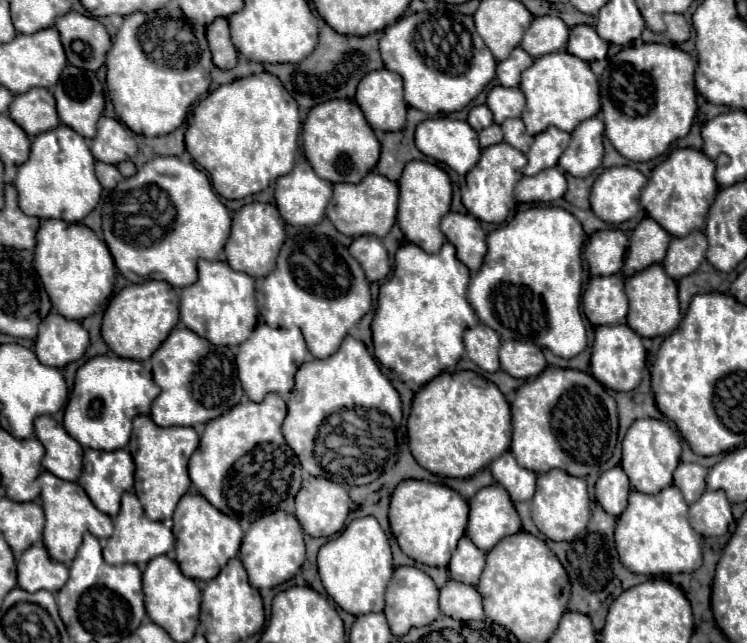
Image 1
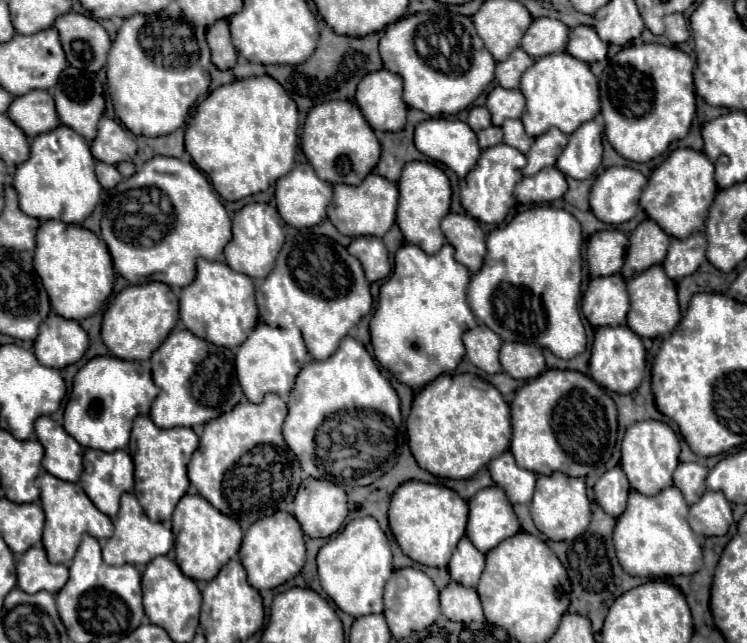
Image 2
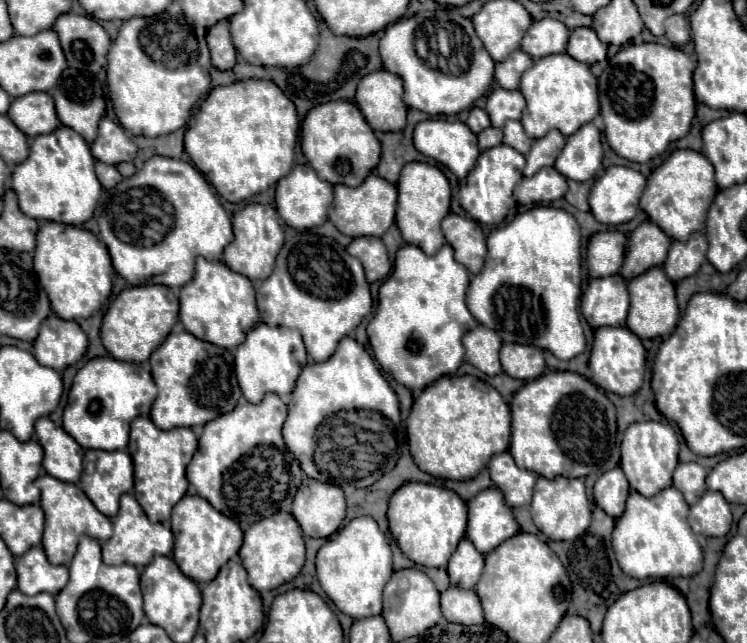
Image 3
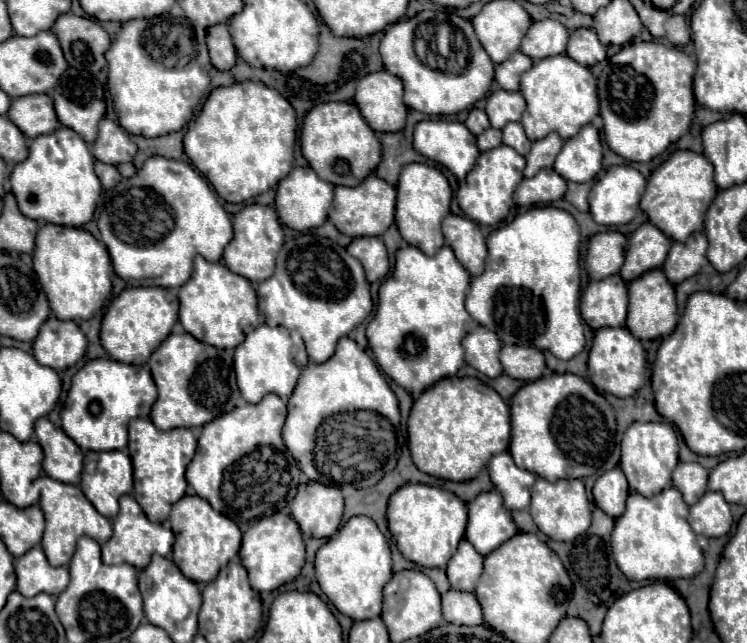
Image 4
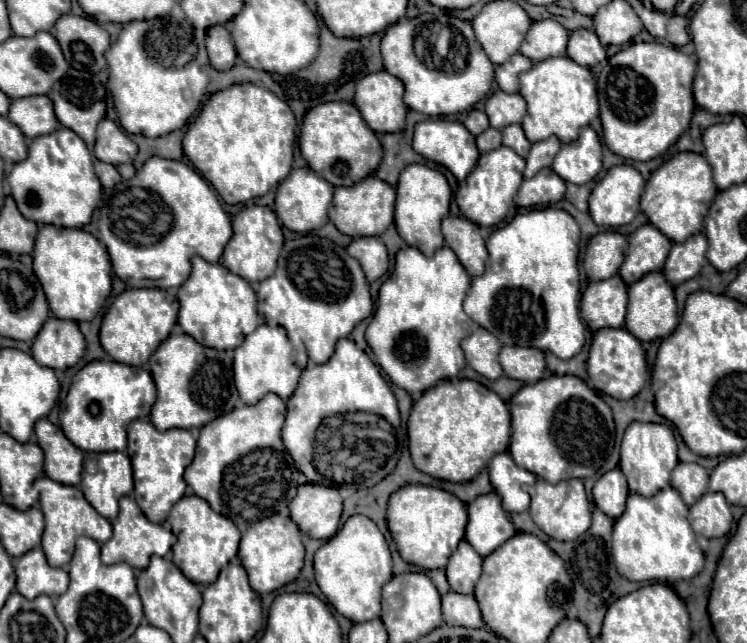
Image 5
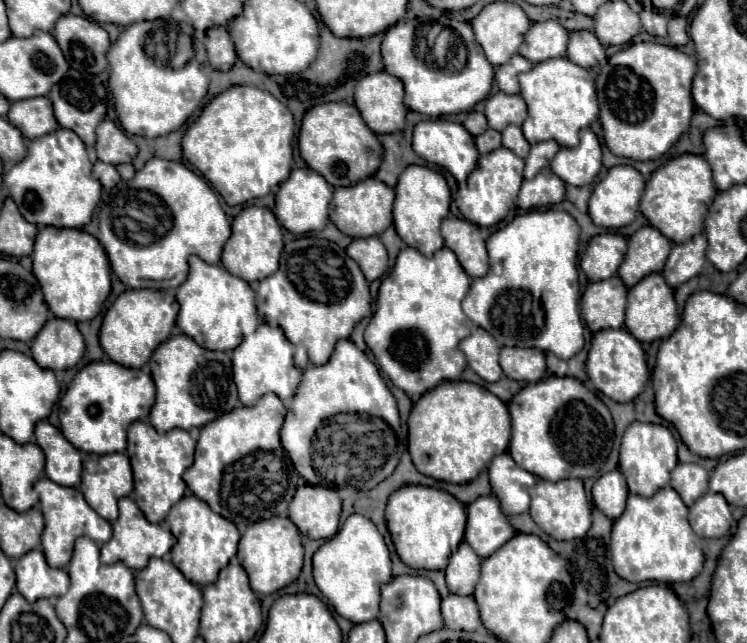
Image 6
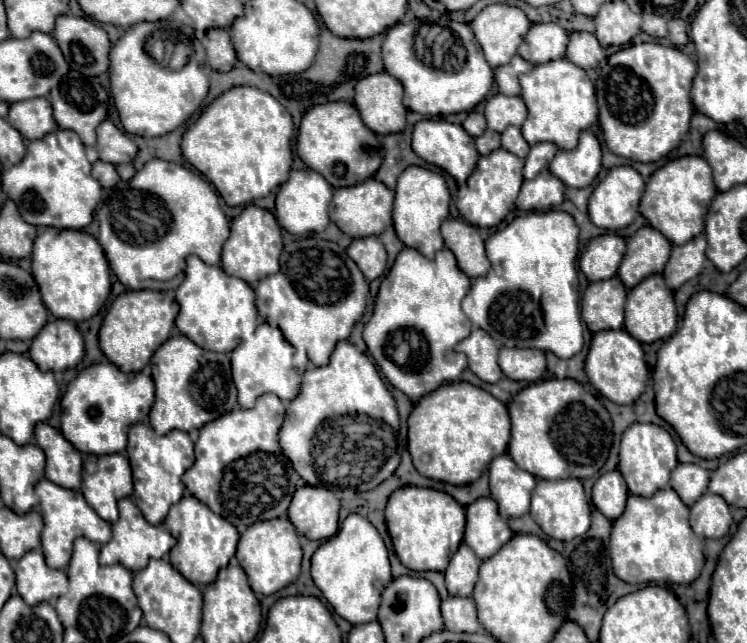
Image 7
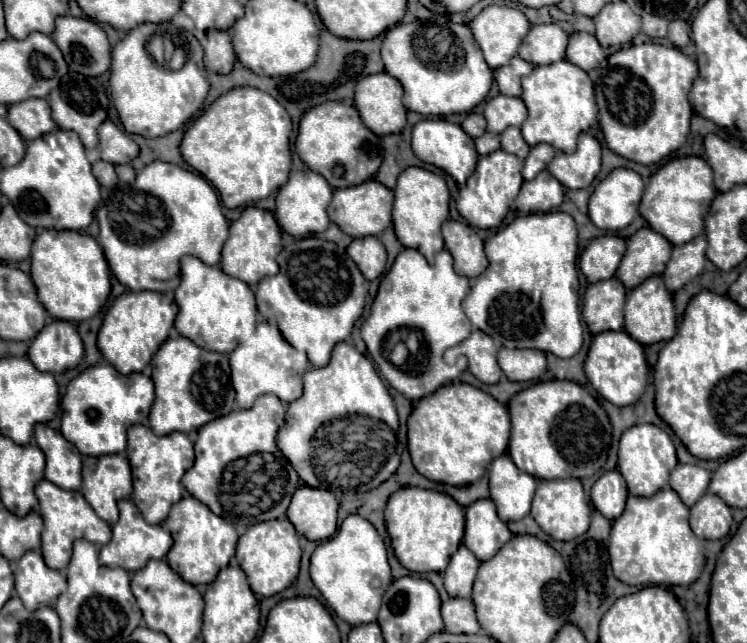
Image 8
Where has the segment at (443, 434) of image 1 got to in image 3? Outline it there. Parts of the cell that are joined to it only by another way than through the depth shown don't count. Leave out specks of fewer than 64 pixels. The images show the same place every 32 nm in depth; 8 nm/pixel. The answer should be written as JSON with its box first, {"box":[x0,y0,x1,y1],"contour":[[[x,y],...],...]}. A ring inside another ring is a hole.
{"box":[406,376,511,480],"contour":[[[442,376],[422,390],[406,420],[408,446],[420,470],[450,480],[474,478],[496,454],[508,450],[511,415],[500,392],[476,376]]]}

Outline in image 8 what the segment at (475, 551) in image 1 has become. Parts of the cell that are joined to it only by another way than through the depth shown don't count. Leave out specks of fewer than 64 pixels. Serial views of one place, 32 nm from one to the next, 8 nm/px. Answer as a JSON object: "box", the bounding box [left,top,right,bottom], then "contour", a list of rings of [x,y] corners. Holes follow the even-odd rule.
{"box":[444,544,480,598],"contour":[[[460,544],[458,552],[452,556],[452,560],[444,572],[444,586],[446,586],[448,594],[460,596],[460,598],[470,598],[478,566],[480,566],[480,560],[464,544]]]}

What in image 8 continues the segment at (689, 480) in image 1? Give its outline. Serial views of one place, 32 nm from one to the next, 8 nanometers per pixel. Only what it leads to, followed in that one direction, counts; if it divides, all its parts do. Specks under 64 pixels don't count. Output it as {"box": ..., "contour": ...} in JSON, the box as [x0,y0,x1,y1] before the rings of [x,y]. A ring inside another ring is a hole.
{"box":[670,464,710,506],"contour":[[[678,464],[672,470],[670,486],[682,498],[682,502],[686,506],[692,506],[692,504],[696,504],[696,500],[702,494],[706,494],[708,480],[710,480],[708,470],[696,466],[696,464]]]}

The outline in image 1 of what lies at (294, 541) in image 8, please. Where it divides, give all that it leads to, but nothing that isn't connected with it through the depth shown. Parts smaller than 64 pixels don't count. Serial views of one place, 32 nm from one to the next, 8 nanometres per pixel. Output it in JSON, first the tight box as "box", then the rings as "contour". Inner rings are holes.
{"box":[240,512,304,588],"contour":[[[274,512],[252,522],[242,540],[240,560],[248,570],[248,578],[254,588],[274,588],[296,576],[304,564],[304,530],[296,516],[288,512]]]}

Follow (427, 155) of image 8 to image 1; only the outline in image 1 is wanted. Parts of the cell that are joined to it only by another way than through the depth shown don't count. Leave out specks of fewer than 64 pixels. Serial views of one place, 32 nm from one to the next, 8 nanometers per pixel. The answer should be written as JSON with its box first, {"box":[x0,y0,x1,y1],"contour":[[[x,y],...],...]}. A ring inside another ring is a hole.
{"box":[416,116,480,174],"contour":[[[444,116],[430,118],[416,126],[416,148],[422,154],[426,154],[438,162],[444,162],[448,168],[456,170],[458,174],[466,174],[480,158],[480,144],[478,144],[476,136],[478,136],[476,130],[464,120],[452,120],[452,118],[444,118]]]}

